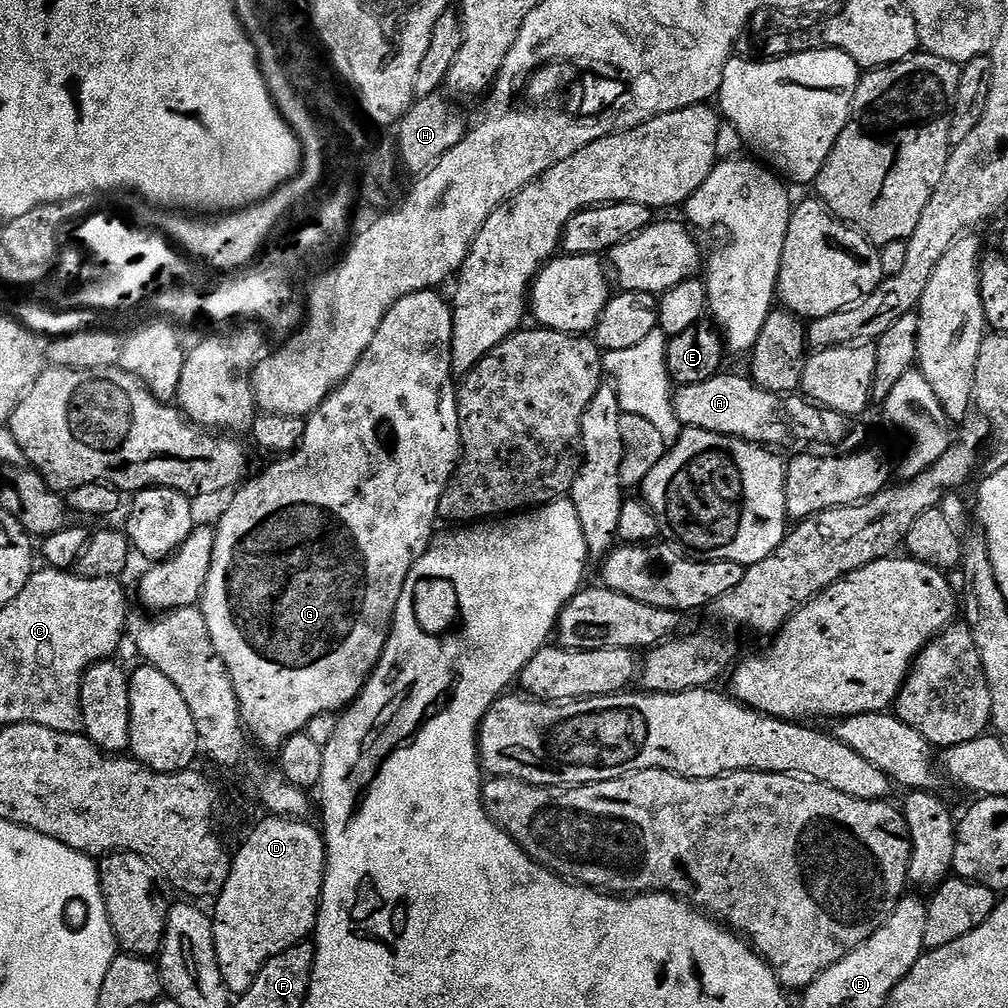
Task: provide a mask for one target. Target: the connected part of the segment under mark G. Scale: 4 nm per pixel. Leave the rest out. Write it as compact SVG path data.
M436 290L415 292L399 300L385 314L380 329L374 334L374 342L370 342L358 366L354 366L350 376L326 397L318 410L307 417L300 447L277 459L280 461L270 465L261 476L253 475L235 493L237 496L229 502L220 524L215 525L216 541L210 574L204 587L202 611L214 650L222 658L232 679L245 729L249 737L264 748L280 749L294 734L305 731L318 714L339 713L359 696L388 645L392 623L396 621L398 598L402 598L402 586L406 586L410 570L434 539L440 499L456 472L456 465L460 463L460 423L456 405L458 384L452 370L452 305L440 294Z

